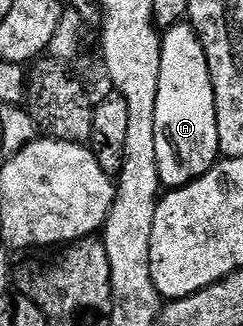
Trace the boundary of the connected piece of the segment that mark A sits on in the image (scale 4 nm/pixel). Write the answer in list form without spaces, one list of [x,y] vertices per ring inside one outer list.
[[[180,21],[174,27],[166,28],[162,32],[161,42],[161,81],[157,89],[157,169],[159,182],[164,188],[174,189],[183,187],[199,179],[209,168],[215,166],[220,158],[219,138],[217,137],[217,109],[215,108],[215,94],[211,84],[209,65],[205,57],[205,49],[191,28],[190,22]]]

